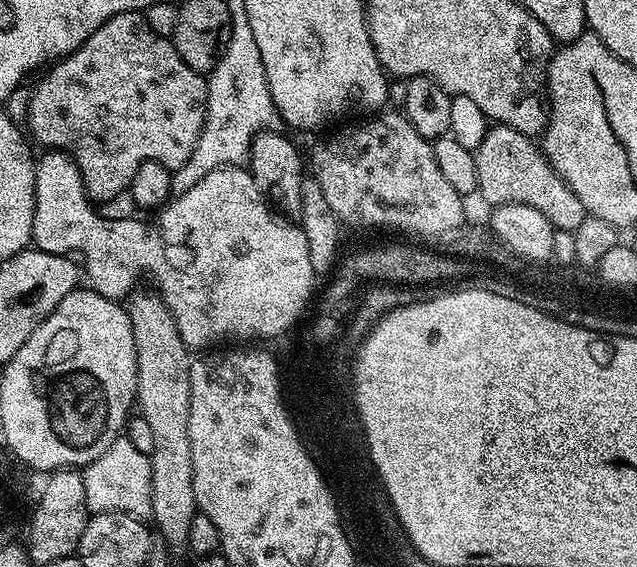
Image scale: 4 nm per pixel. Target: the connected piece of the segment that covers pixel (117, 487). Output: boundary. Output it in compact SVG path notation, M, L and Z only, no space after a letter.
M126 436L116 438L113 444L109 444L109 448L105 448L105 452L101 452L101 456L97 456L97 460L82 467L81 473L84 480L85 504L92 515L127 513L137 519L151 518L151 460L148 455L137 452L137 448L133 448L133 444L129 444Z

